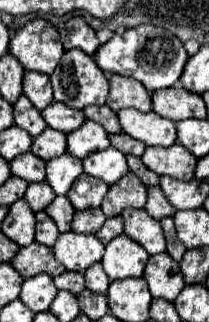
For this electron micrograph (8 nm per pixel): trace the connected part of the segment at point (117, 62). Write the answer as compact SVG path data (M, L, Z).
M142 24L136 28L128 28L124 34L114 34L112 40L108 40L96 50L94 60L106 74L130 76L142 82L146 90L160 90L160 88L174 86L174 82L182 74L188 54L182 42L174 34L170 34L166 28Z

